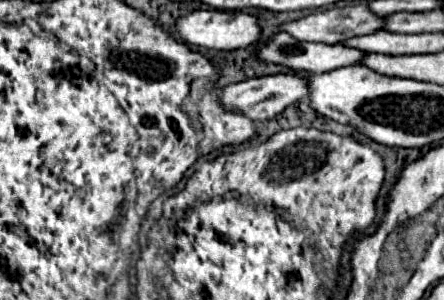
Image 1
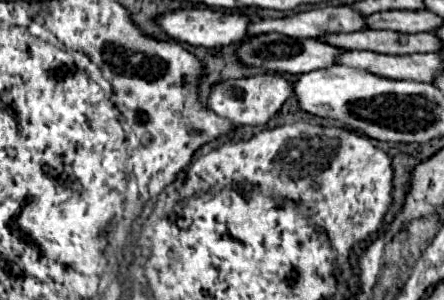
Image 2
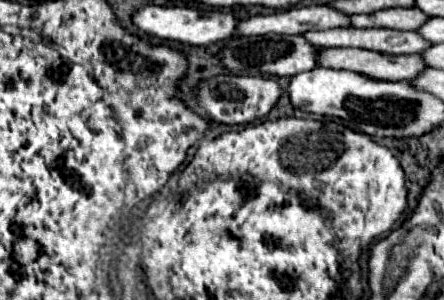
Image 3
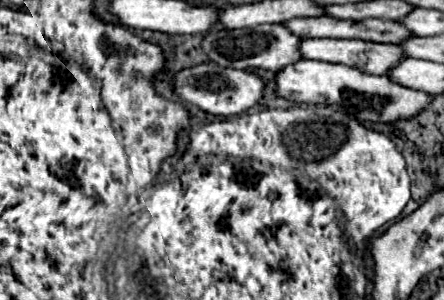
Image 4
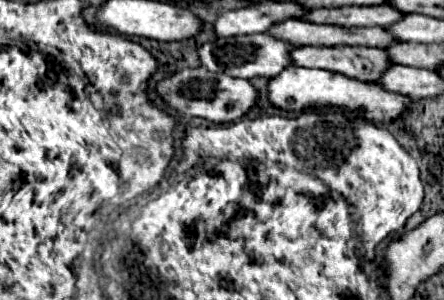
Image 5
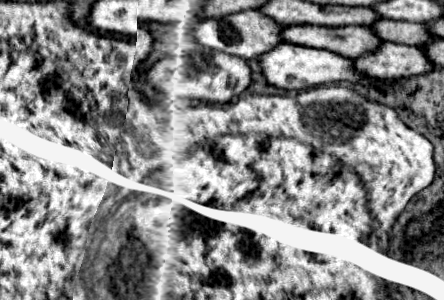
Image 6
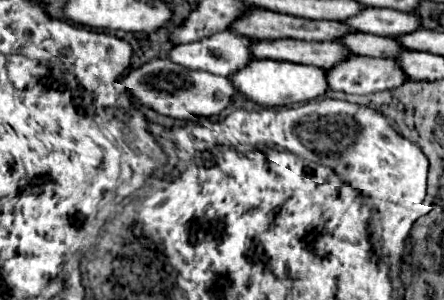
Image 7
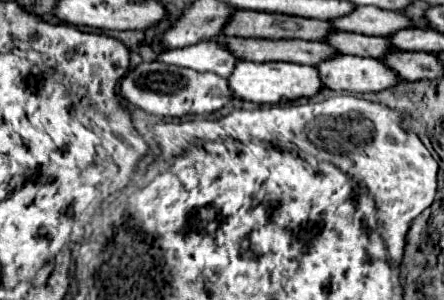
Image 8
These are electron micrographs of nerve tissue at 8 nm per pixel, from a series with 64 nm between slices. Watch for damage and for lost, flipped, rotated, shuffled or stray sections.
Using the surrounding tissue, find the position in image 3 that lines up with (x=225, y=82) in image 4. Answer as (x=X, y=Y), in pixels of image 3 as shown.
(x=230, y=90)

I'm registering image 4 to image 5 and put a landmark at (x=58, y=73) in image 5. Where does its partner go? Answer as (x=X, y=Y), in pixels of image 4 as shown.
(x=63, y=81)

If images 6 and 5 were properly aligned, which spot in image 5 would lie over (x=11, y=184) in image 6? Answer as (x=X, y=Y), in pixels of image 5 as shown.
(x=16, y=162)

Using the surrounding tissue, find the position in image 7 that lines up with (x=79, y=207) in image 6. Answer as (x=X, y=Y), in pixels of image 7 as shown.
(x=89, y=190)

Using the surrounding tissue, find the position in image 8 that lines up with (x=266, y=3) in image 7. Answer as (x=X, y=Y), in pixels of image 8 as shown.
(x=272, y=6)

